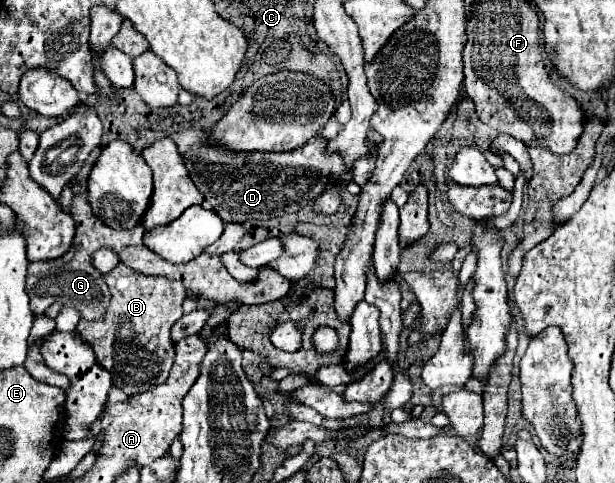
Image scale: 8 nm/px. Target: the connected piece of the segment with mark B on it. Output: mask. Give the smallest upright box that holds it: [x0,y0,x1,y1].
[77,262,185,396]

